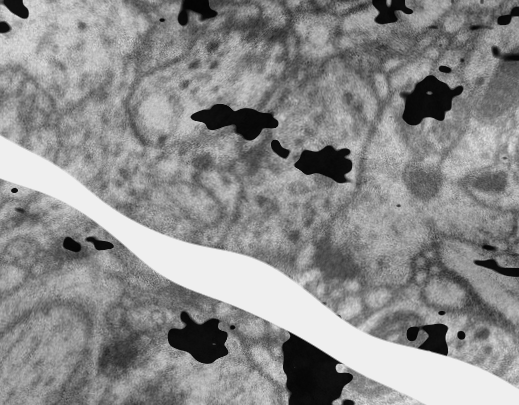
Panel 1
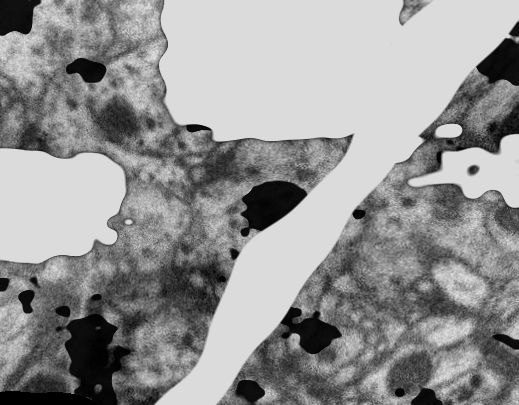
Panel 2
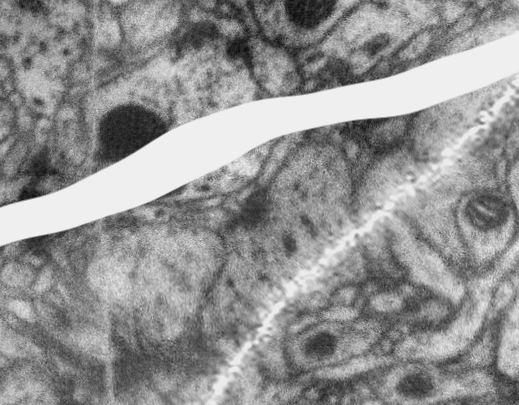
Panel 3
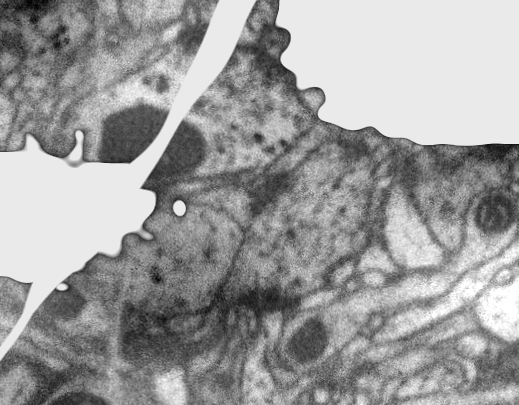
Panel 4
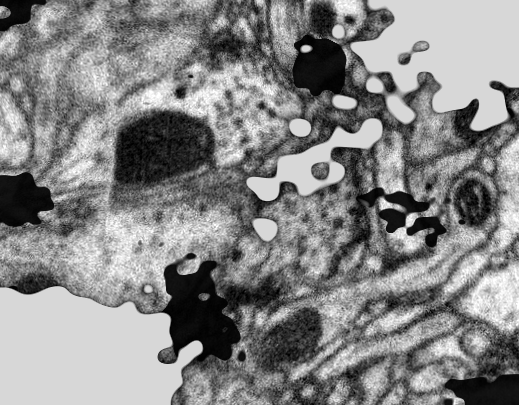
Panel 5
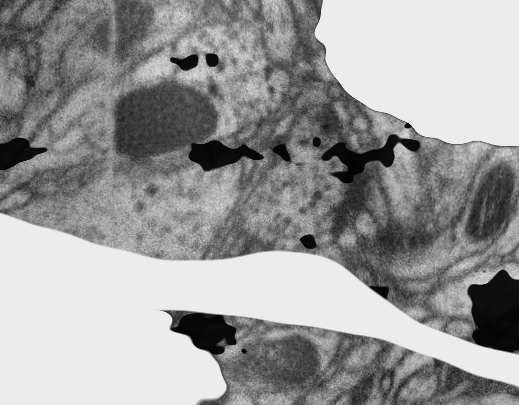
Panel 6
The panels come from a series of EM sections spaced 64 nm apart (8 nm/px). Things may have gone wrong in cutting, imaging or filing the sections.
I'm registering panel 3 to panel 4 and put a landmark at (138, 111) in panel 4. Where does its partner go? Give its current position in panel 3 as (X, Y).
(128, 107)

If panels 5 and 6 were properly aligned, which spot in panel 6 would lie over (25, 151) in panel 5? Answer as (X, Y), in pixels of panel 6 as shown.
(21, 114)

